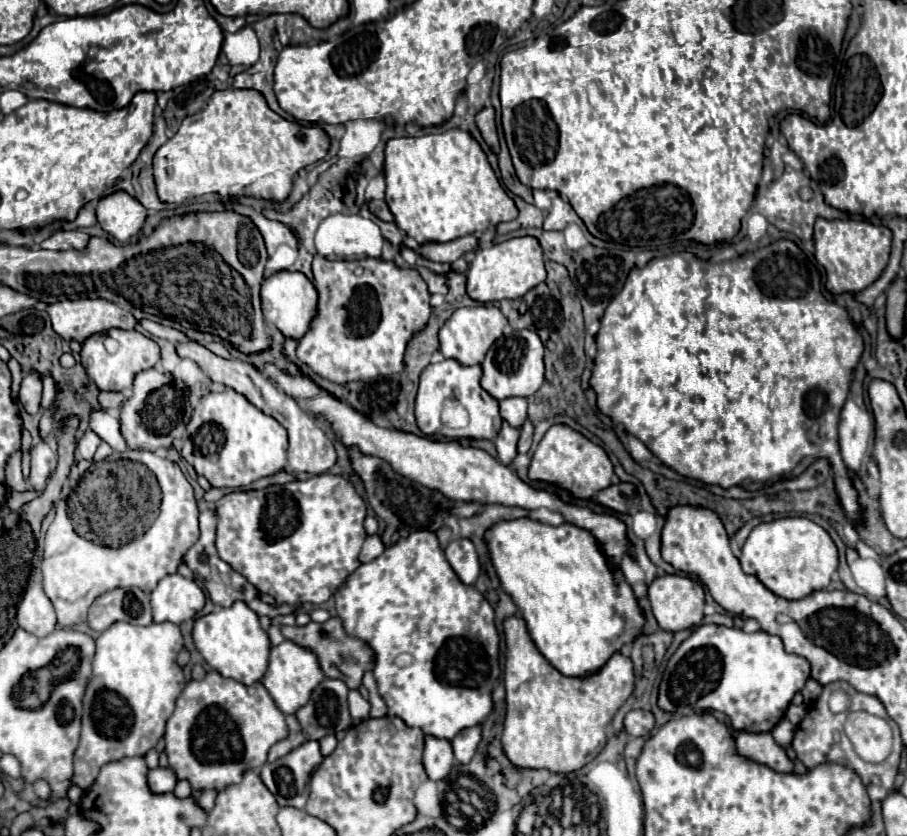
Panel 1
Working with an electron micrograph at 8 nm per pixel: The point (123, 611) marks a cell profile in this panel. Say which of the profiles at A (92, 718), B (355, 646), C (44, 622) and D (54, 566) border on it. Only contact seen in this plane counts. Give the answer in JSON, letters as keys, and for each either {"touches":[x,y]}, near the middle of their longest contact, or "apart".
{"A":{"touches":[125,622]},"B":"apart","C":"apart","D":{"touches":[112,590]}}

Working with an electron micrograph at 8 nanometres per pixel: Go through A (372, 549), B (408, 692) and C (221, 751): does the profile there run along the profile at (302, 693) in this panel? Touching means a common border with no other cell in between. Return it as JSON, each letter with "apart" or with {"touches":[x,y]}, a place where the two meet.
{"A":"apart","B":"apart","C":{"touches":[272,698]}}

